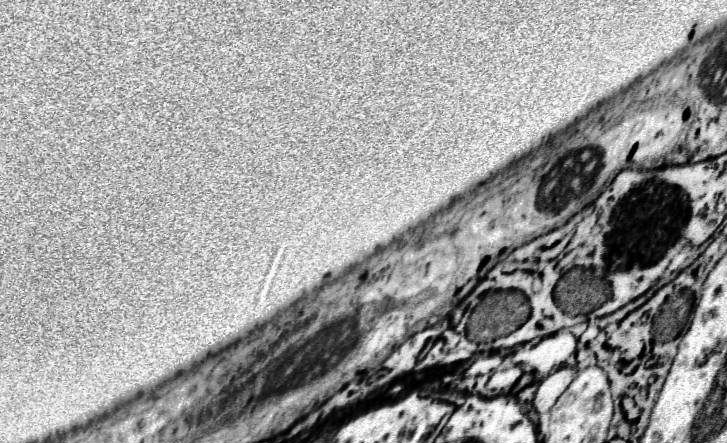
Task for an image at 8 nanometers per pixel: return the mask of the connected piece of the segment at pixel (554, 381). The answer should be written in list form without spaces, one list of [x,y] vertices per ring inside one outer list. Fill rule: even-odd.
[[[562,366],[554,374],[544,378],[534,396],[536,412],[548,412],[562,396],[562,392],[570,386],[574,376],[576,376],[576,366]]]

